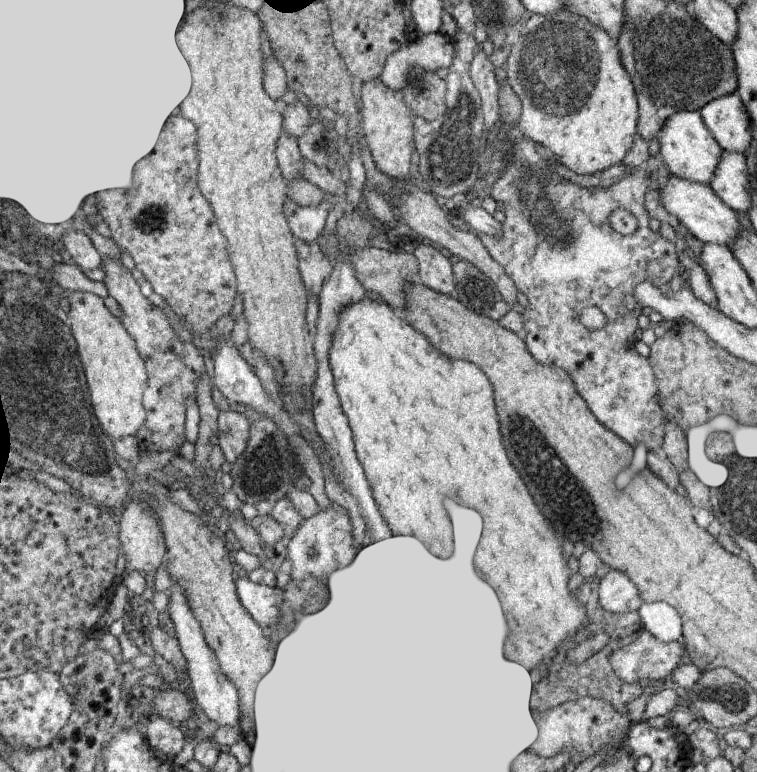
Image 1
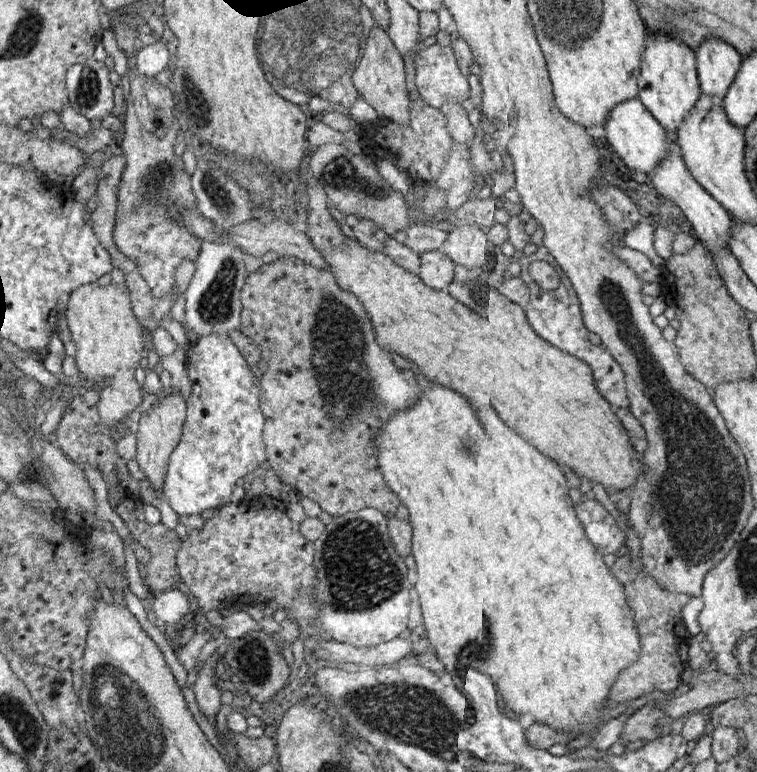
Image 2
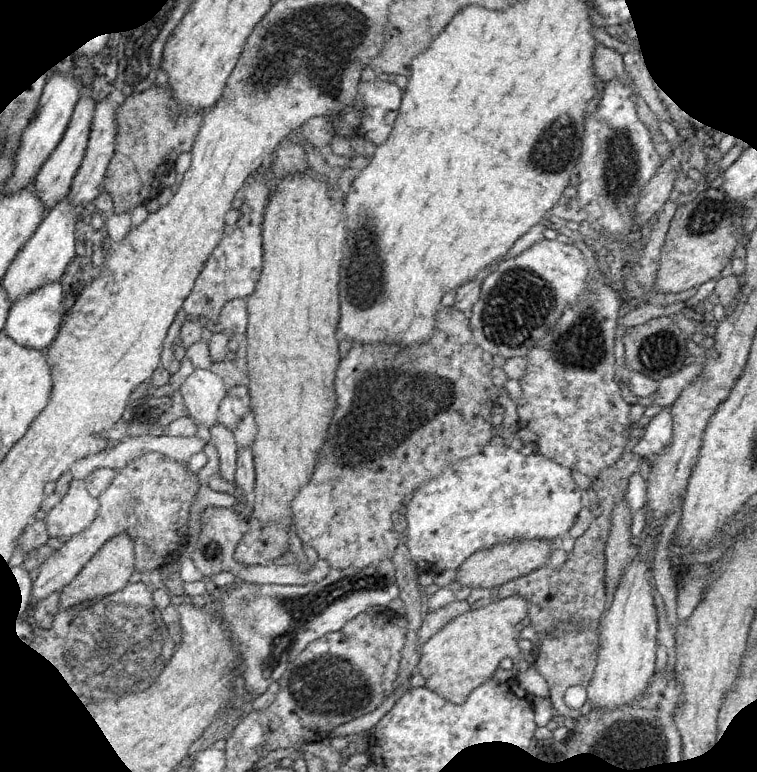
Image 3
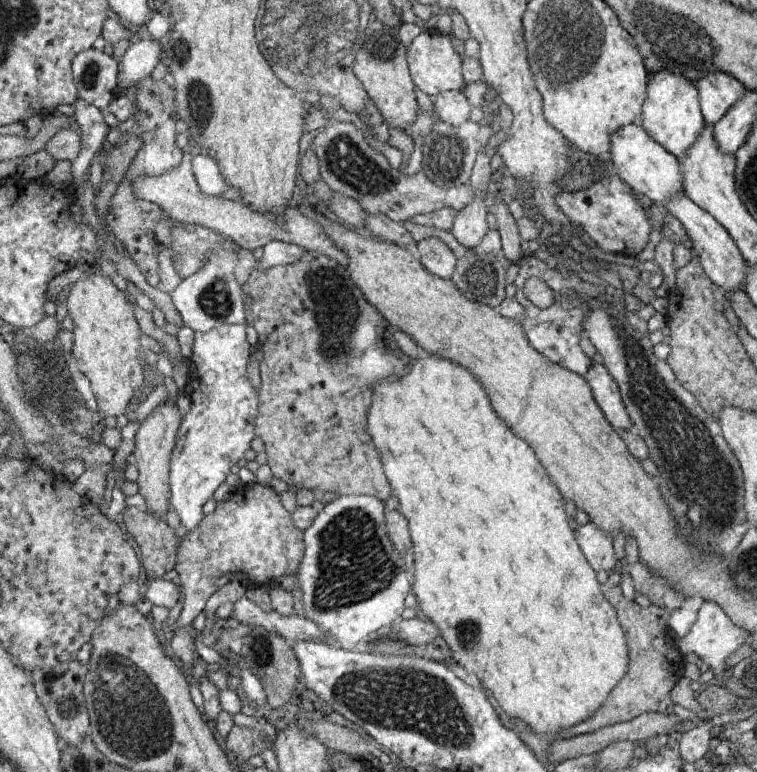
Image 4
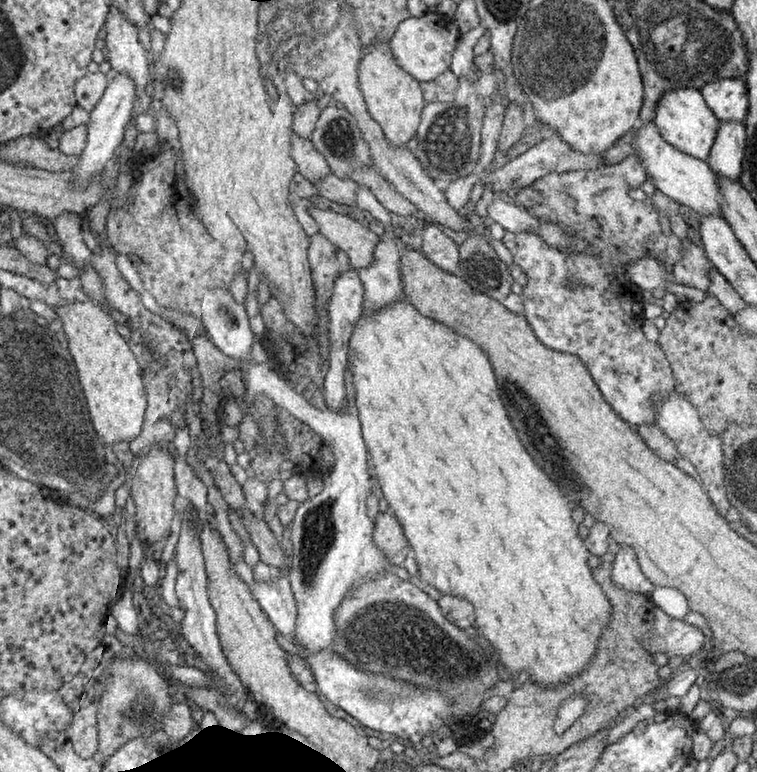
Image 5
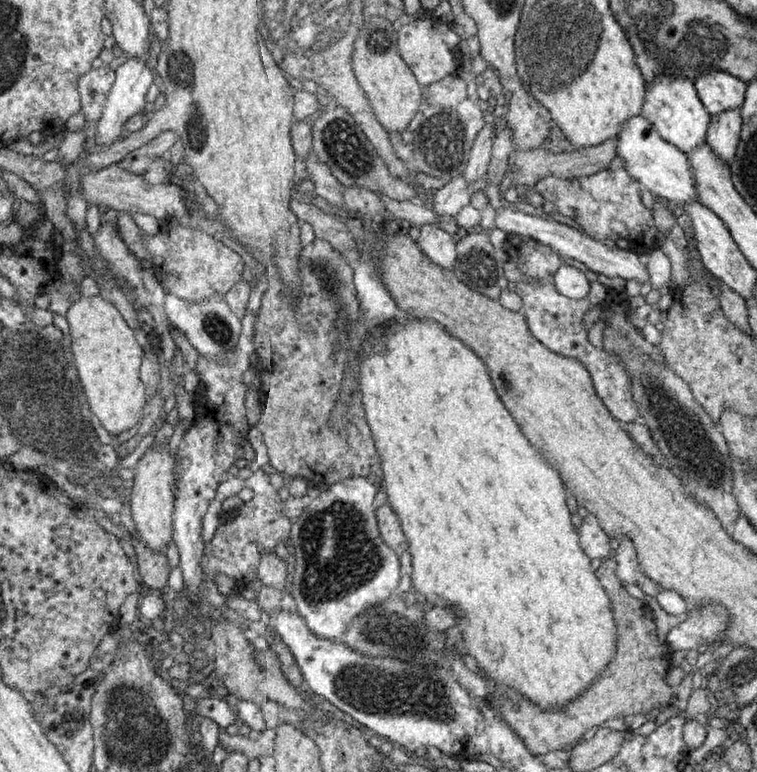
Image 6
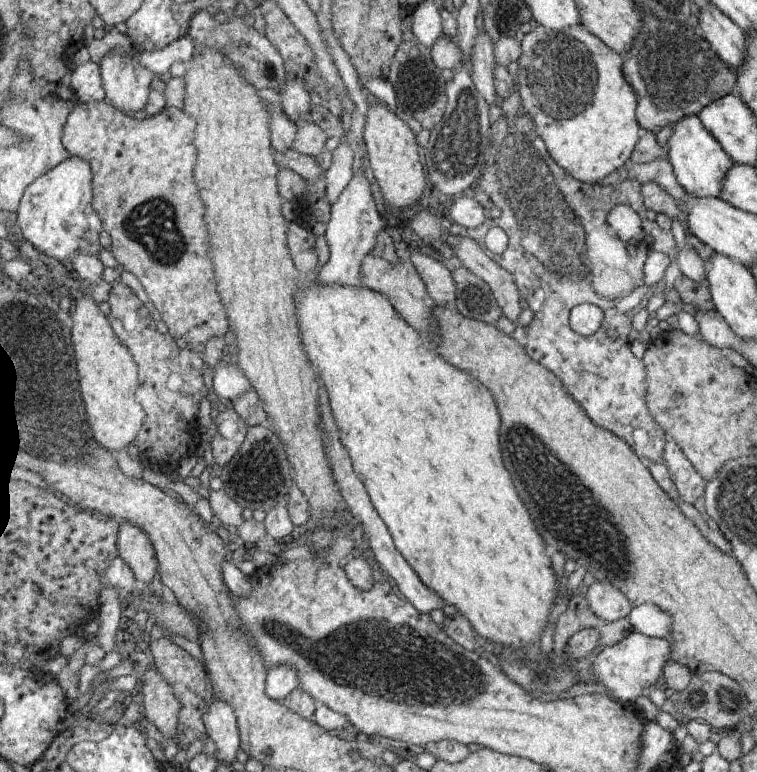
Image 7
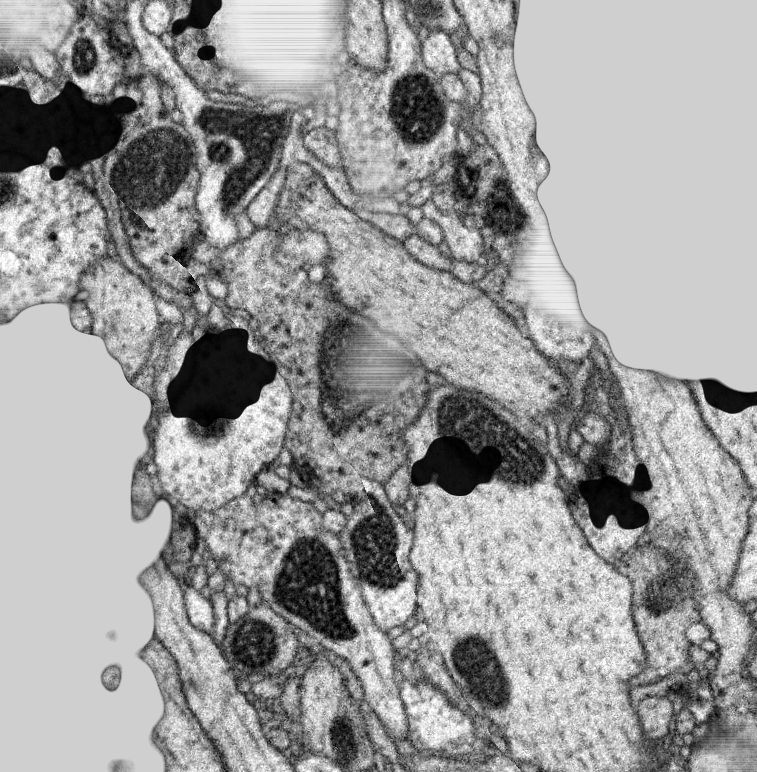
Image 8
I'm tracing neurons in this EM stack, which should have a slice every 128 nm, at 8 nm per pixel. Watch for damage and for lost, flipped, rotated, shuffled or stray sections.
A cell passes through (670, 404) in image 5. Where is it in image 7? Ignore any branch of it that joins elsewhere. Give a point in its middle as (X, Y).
(691, 487)

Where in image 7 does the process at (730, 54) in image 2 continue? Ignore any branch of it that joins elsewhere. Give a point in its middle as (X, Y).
(729, 119)

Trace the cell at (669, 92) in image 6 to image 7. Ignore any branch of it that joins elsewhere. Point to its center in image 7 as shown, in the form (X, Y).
(700, 165)

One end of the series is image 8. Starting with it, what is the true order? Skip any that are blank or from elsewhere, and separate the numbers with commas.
8, 3, 2, 4, 6, 5, 1, 7

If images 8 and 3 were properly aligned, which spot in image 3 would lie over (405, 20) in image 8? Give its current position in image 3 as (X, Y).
(64, 555)

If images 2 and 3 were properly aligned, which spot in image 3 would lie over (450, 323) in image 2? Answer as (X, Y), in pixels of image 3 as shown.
(272, 370)

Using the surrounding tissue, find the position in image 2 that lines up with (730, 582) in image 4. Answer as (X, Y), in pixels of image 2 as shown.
(731, 566)

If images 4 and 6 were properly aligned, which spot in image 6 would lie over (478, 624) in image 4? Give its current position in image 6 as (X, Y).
(477, 610)

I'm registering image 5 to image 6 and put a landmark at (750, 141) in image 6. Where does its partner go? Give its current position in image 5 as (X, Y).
(755, 139)

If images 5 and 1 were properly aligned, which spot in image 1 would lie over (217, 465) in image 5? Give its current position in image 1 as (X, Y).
(213, 481)

